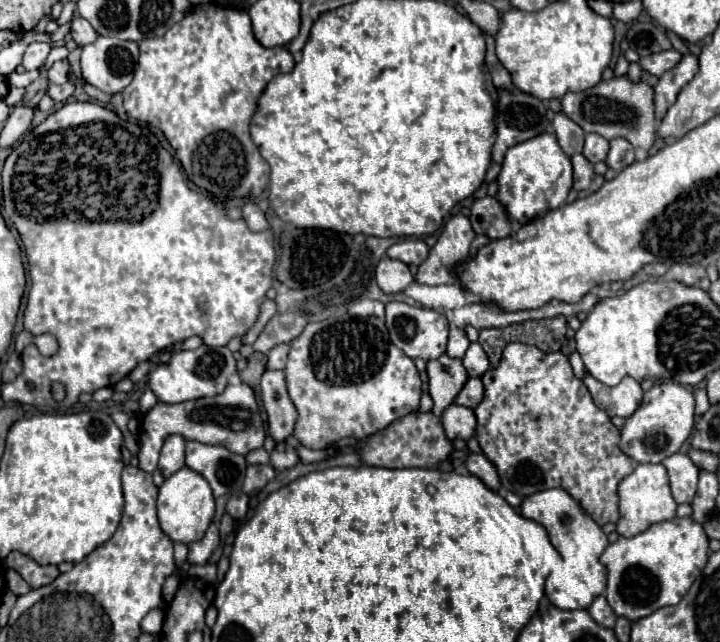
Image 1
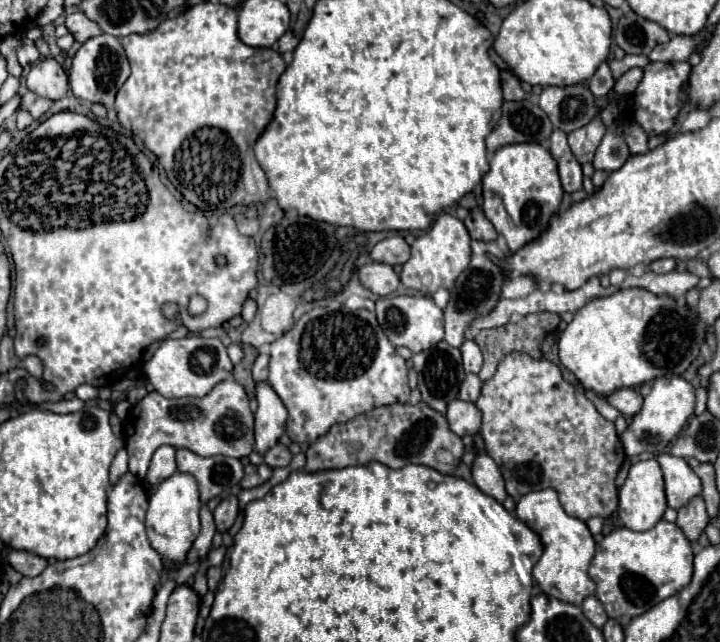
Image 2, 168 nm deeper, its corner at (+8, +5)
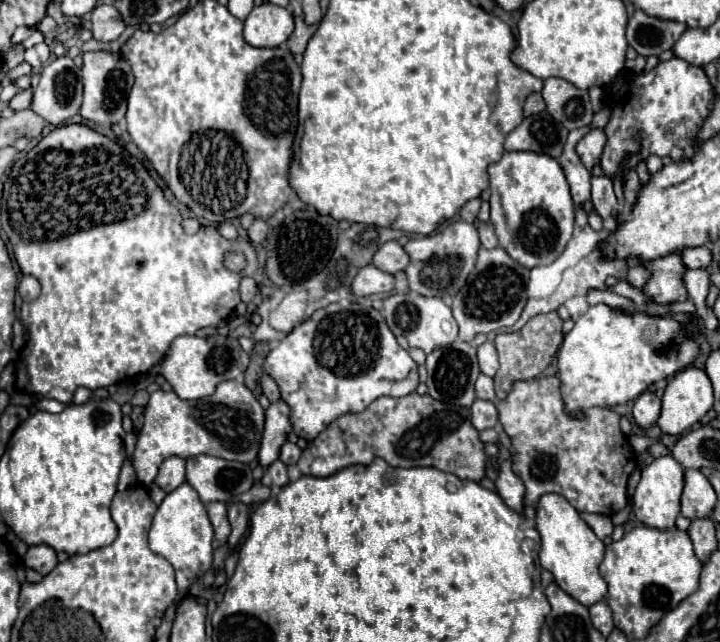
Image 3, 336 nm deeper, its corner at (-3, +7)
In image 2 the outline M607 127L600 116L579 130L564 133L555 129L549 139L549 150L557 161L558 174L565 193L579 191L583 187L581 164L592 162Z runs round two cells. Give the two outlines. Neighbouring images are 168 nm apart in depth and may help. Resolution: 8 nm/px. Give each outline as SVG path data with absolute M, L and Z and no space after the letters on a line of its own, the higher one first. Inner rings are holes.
M597 116L588 125L567 134L568 146L579 163L585 164L593 161L596 148L600 145L606 129L600 116Z
M555 129L549 139L549 150L557 161L558 174L565 193L579 191L583 187L583 170L567 142L567 133Z

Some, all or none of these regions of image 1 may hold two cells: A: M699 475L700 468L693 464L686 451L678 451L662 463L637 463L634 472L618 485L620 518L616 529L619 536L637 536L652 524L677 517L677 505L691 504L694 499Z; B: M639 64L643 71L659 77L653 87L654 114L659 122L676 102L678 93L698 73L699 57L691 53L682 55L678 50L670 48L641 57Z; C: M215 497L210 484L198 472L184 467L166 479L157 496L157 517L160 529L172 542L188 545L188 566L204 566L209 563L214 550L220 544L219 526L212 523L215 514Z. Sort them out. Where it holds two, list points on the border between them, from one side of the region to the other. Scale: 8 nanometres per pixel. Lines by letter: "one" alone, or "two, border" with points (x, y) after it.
A: two, border (662, 463), (667, 472), (671, 496), (677, 504)
B: two, border (682, 55), (673, 67), (658, 76)
C: two, border (211, 523), (200, 539), (192, 541), (188, 545)

